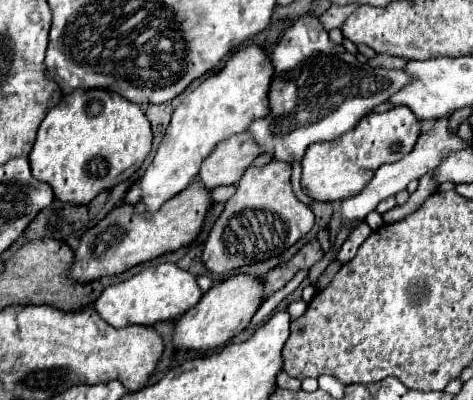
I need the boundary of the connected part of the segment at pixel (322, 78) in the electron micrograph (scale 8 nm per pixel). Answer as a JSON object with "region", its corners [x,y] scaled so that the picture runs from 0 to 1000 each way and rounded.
{"region":[[[638,40],[634,55],[626,55],[626,65],[609,70],[571,145],[579,165],[571,230],[567,230],[571,280],[567,290],[537,300],[524,320],[524,335],[533,335],[533,350],[554,370],[558,385],[571,385],[579,400],[609,405],[613,415],[622,405],[638,405],[638,390],[655,360],[698,355],[748,325],[753,310],[774,285],[782,285],[795,265],[820,255],[829,235],[837,235],[846,220],[858,215],[858,205],[867,205],[867,185],[858,175],[812,175],[812,170],[786,170],[778,160],[761,160],[753,140],[727,125],[727,115],[706,110],[693,95],[693,80],[672,55],[672,45],[660,40]]]}

